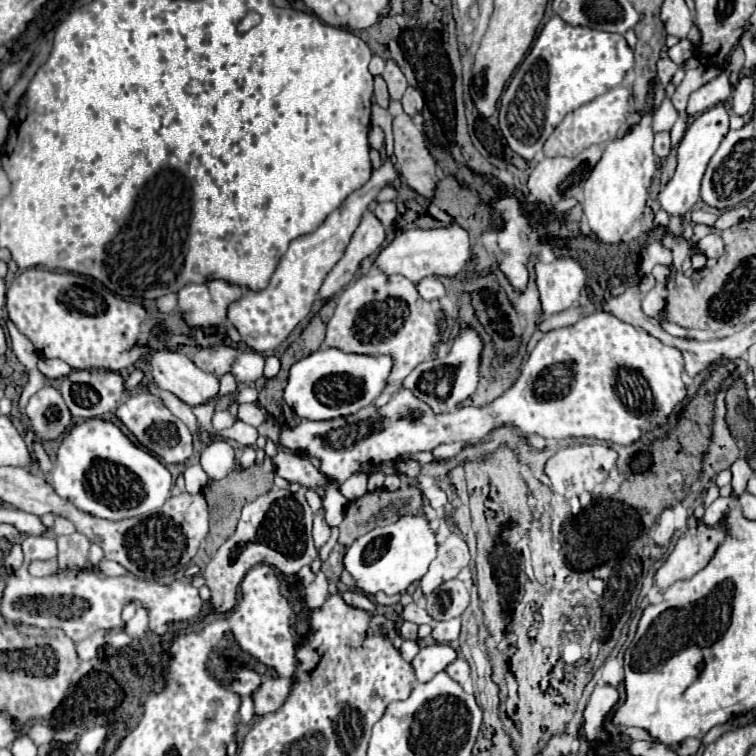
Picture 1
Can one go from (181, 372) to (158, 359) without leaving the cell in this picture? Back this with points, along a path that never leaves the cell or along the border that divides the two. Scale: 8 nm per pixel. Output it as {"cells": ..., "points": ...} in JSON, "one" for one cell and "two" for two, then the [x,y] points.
{"cells":"one","points":[[170,371]]}

